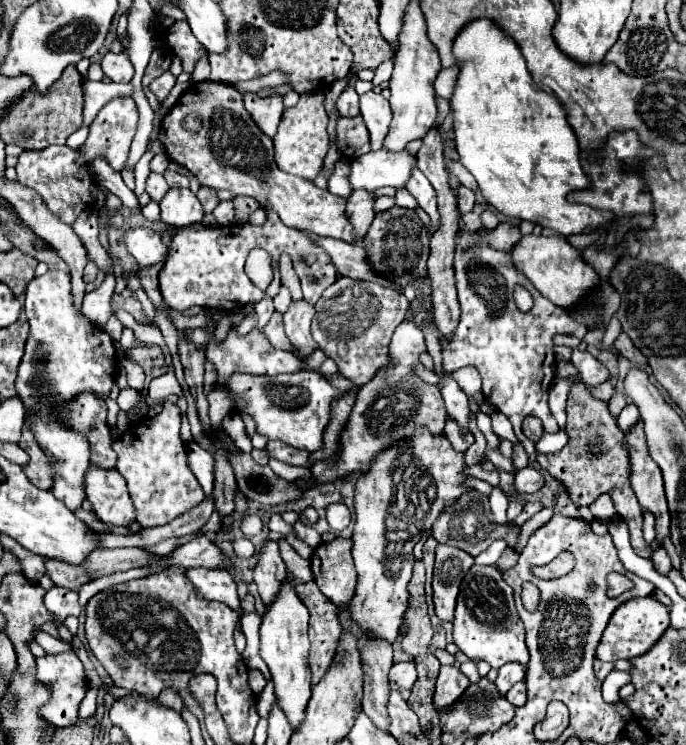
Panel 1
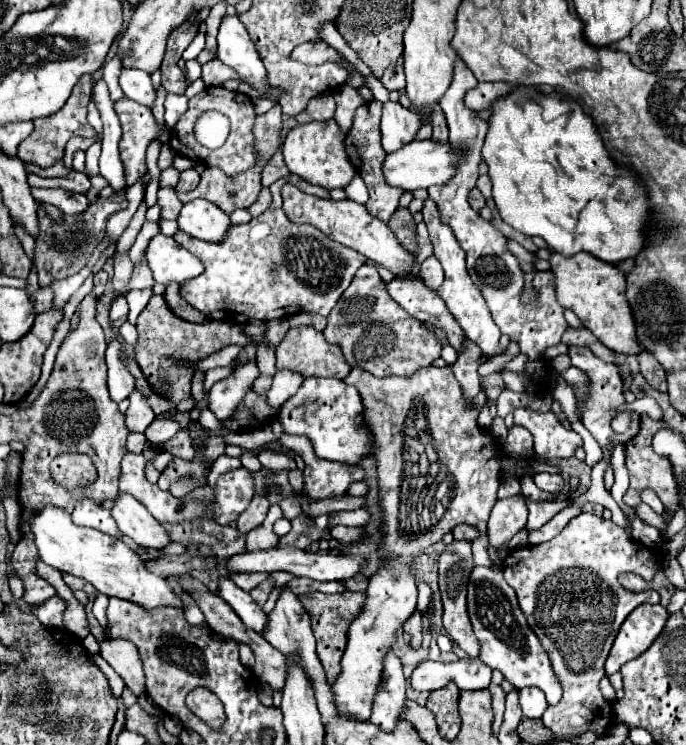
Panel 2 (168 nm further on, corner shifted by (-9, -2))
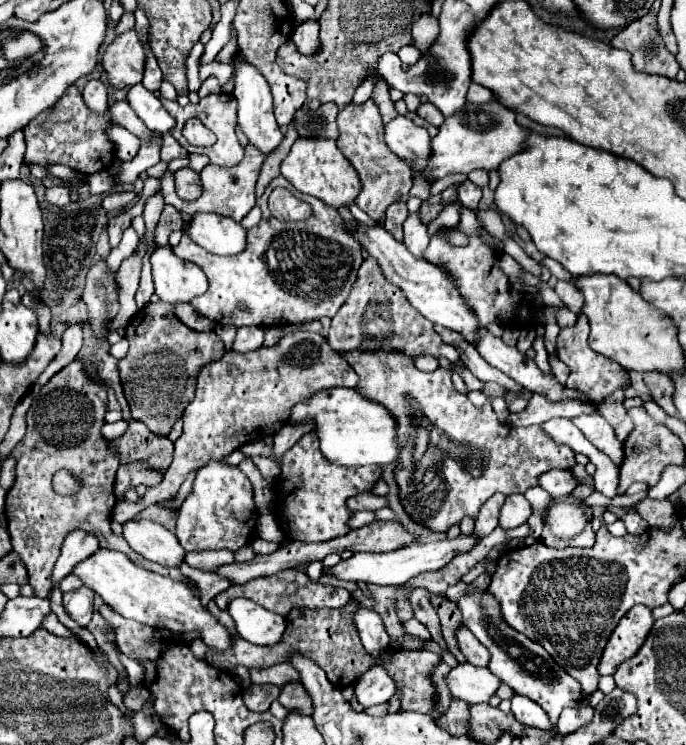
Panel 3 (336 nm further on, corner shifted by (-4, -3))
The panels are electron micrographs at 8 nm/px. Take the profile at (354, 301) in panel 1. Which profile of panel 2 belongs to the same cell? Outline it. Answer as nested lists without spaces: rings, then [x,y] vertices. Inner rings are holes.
[[[369,265],[359,267],[351,285],[339,297],[339,303],[331,309],[331,315],[327,315],[323,335],[329,343],[343,351],[351,367],[363,367],[363,371],[375,377],[409,377],[417,369],[431,365],[441,353],[441,343],[435,339],[433,331],[421,327],[415,317],[411,317],[387,295],[377,269]]]

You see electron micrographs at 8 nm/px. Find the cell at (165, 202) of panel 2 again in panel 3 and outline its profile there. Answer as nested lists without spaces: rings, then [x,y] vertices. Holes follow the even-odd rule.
[[[164,206],[162,210],[162,216],[160,216],[160,222],[156,226],[156,234],[154,234],[154,242],[156,246],[166,246],[168,244],[168,236],[174,232],[174,230],[180,230],[182,228],[182,218],[180,218],[180,212],[174,208],[174,206]]]

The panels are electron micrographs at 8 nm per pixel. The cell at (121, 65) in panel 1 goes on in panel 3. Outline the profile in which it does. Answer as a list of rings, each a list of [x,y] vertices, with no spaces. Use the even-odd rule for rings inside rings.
[[[136,84],[128,90],[128,104],[134,108],[134,112],[138,114],[138,118],[152,130],[152,132],[160,132],[166,134],[170,132],[170,128],[174,128],[174,118],[164,110],[164,106],[160,104],[160,100],[146,90],[142,84]]]

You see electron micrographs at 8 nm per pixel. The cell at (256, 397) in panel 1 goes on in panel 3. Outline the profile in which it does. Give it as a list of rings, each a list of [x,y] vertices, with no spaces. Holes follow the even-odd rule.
[[[330,388],[310,396],[306,402],[292,408],[290,420],[314,416],[316,434],[320,440],[322,454],[340,466],[364,466],[376,464],[386,466],[398,460],[398,438],[396,420],[390,410],[382,404],[364,398],[360,392],[350,388]]]

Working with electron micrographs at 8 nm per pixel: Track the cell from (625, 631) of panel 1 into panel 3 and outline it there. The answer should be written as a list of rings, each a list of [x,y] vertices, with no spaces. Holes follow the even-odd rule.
[[[634,606],[614,628],[614,632],[602,652],[598,672],[600,674],[614,674],[616,668],[624,660],[632,658],[640,650],[640,646],[644,644],[652,624],[654,624],[652,610],[646,606]]]

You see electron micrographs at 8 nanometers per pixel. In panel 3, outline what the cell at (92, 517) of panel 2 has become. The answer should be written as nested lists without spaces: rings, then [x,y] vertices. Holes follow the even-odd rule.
[[[72,530],[62,546],[62,554],[54,566],[52,572],[52,588],[62,582],[66,574],[74,570],[74,564],[80,564],[86,560],[86,556],[92,556],[98,550],[98,540],[94,534],[82,532],[82,530]]]

